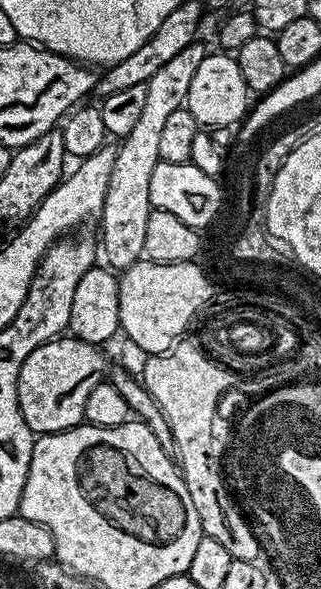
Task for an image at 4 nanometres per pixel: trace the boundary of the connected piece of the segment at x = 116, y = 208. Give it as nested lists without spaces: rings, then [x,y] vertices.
[[[196,40],[189,43],[181,52],[177,52],[177,56],[173,56],[173,60],[169,60],[169,64],[165,64],[157,71],[152,78],[147,81],[147,91],[149,96],[145,99],[141,116],[134,126],[133,132],[129,132],[129,136],[125,136],[118,143],[115,151],[115,159],[113,160],[113,172],[109,176],[109,184],[105,192],[105,200],[103,201],[103,211],[99,217],[101,224],[101,252],[105,254],[107,263],[112,269],[124,270],[140,261],[143,255],[145,244],[146,221],[152,212],[152,204],[149,200],[149,179],[153,176],[153,168],[157,168],[159,163],[159,144],[161,131],[172,112],[184,109],[187,105],[187,97],[189,96],[189,83],[193,81],[193,76],[197,73],[197,68],[201,64],[201,60],[205,60],[208,56],[208,47],[202,46],[202,41]]]

